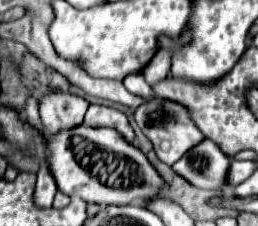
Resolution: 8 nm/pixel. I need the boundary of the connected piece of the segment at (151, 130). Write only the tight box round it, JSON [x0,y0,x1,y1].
[135,98,205,164]

